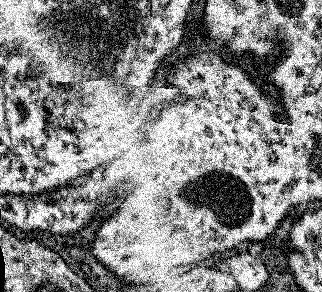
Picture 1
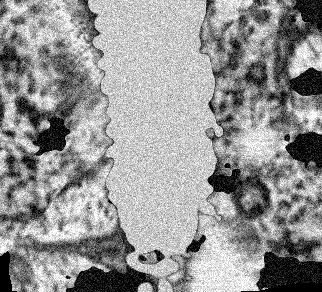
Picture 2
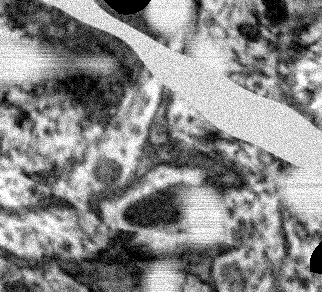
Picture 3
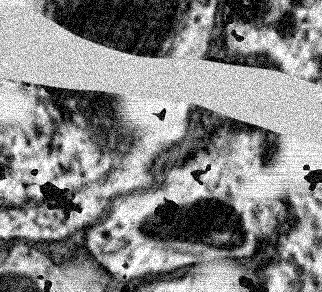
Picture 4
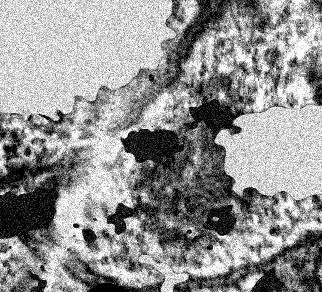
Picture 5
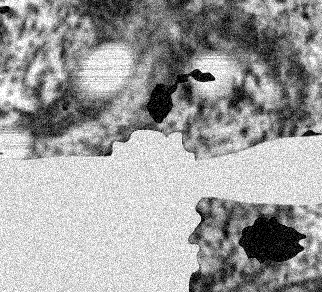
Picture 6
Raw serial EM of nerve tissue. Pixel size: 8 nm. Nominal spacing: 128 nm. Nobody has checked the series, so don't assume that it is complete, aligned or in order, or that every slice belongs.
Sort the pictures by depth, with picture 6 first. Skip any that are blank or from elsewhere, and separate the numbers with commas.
6, 5, 1, 4, 3, 2

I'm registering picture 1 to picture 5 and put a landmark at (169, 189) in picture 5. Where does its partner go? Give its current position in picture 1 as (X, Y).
(191, 193)

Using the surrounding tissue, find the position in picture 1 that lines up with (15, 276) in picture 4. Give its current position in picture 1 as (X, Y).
(38, 282)

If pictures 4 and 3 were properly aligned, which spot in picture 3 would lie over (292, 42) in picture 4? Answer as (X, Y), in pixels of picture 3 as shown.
(277, 59)

